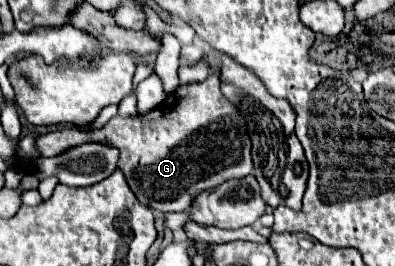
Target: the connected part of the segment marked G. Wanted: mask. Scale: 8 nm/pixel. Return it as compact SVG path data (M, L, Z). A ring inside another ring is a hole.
M211 72L205 82L199 84L187 84L179 86L173 94L165 98L163 104L159 104L155 110L147 114L137 116L113 116L103 128L93 132L81 132L75 128L63 128L49 134L43 134L37 138L37 148L41 156L53 158L61 152L67 152L67 148L75 148L85 142L99 142L107 144L119 150L119 170L125 174L125 180L133 194L139 198L141 204L155 208L163 214L167 212L185 212L191 206L191 200L201 194L203 190L209 190L213 186L219 186L221 182L233 180L233 178L245 178L253 170L251 160L251 140L247 132L247 122L239 114L239 110L233 108L233 104L221 94L219 88L219 72Z

